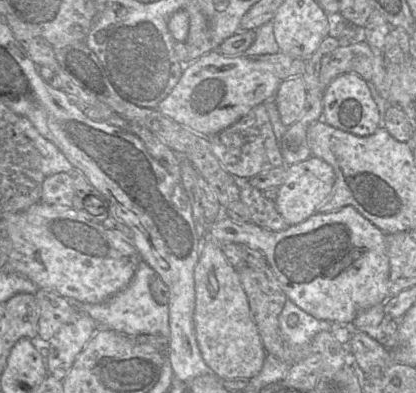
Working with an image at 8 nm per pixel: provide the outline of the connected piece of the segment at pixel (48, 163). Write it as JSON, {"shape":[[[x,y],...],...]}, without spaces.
{"shape":[[[19,117],[19,123],[40,154],[41,170],[45,177],[61,172],[69,173],[74,168],[56,145],[44,138],[28,118]]]}

